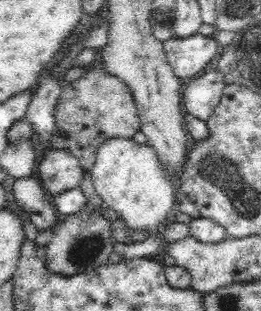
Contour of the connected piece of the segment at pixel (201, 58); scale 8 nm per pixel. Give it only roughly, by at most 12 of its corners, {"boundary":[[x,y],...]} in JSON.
{"boundary":[[199,31],[162,45],[183,84],[204,73],[220,47]]}

